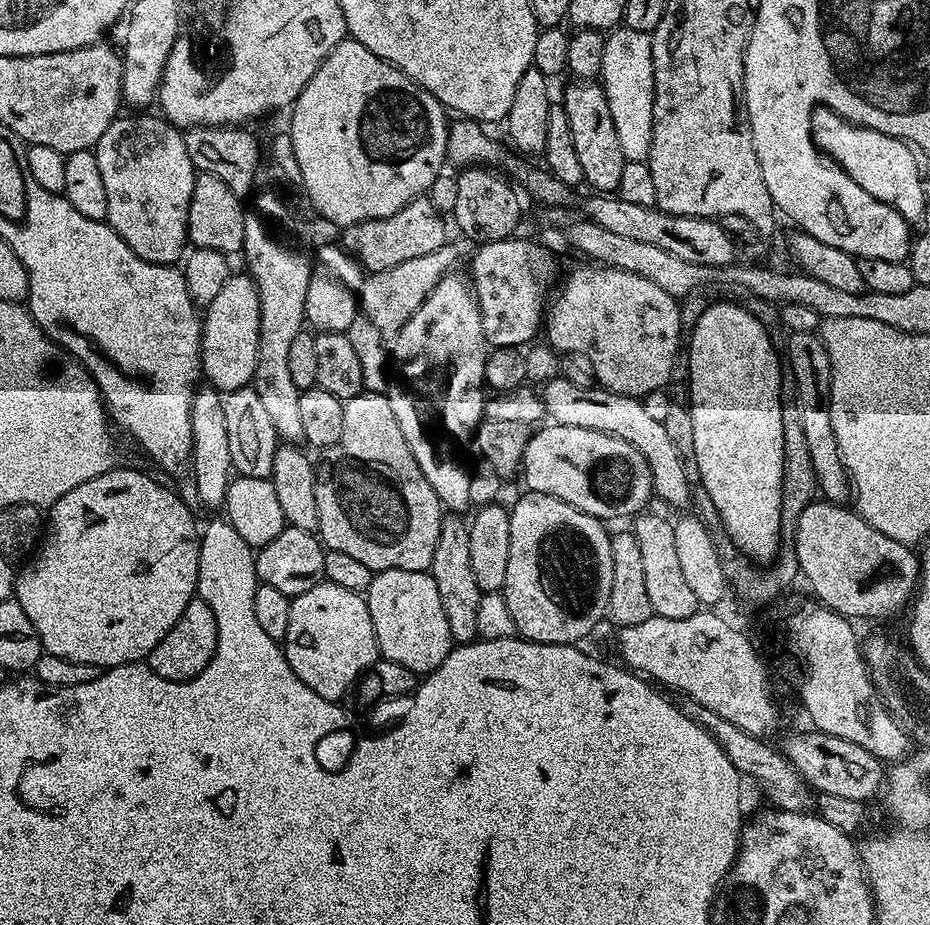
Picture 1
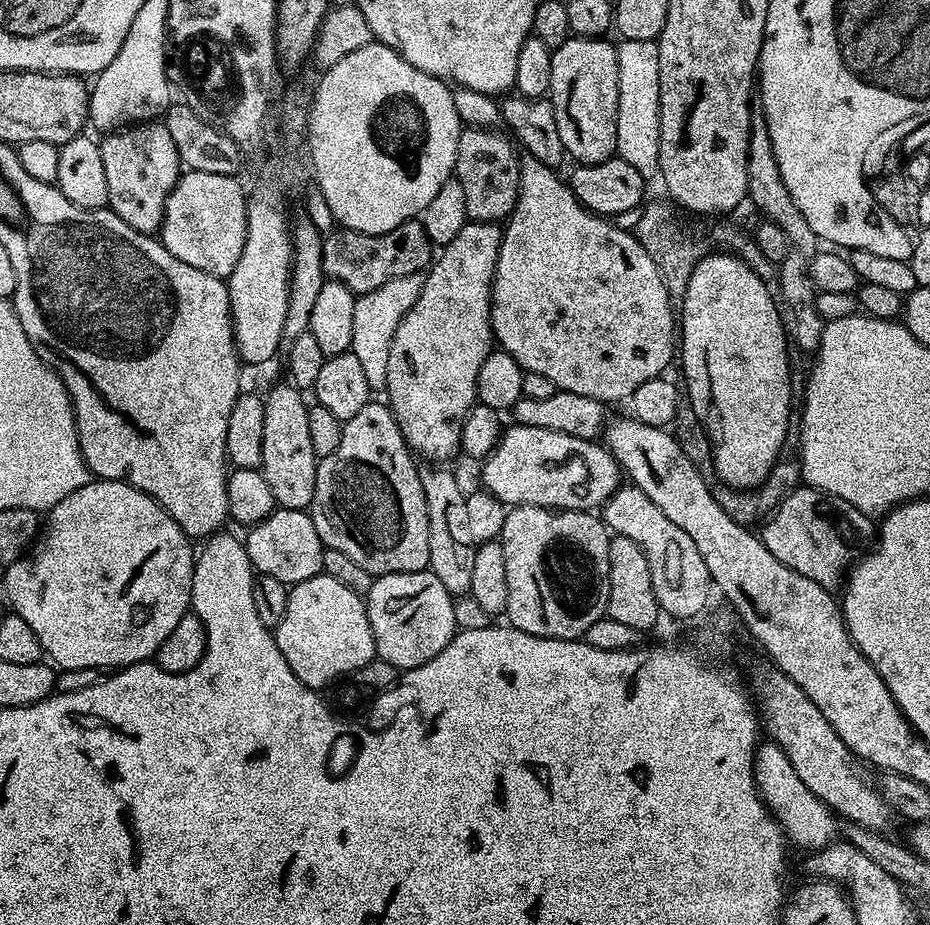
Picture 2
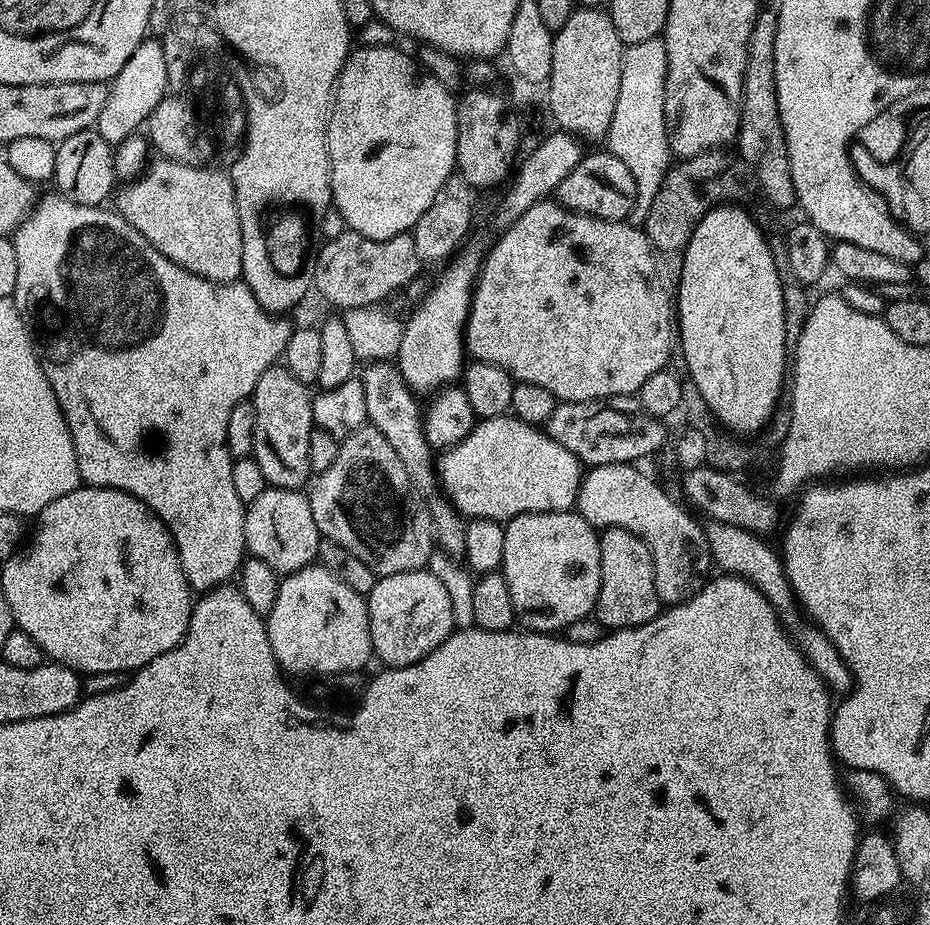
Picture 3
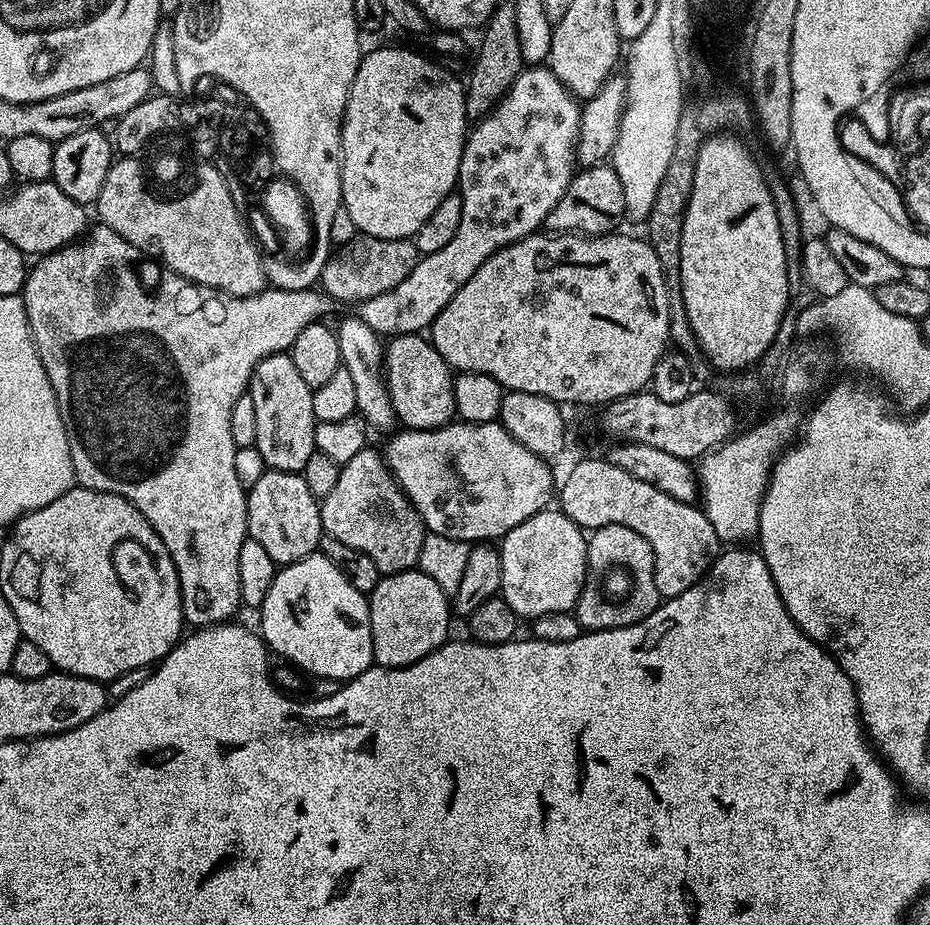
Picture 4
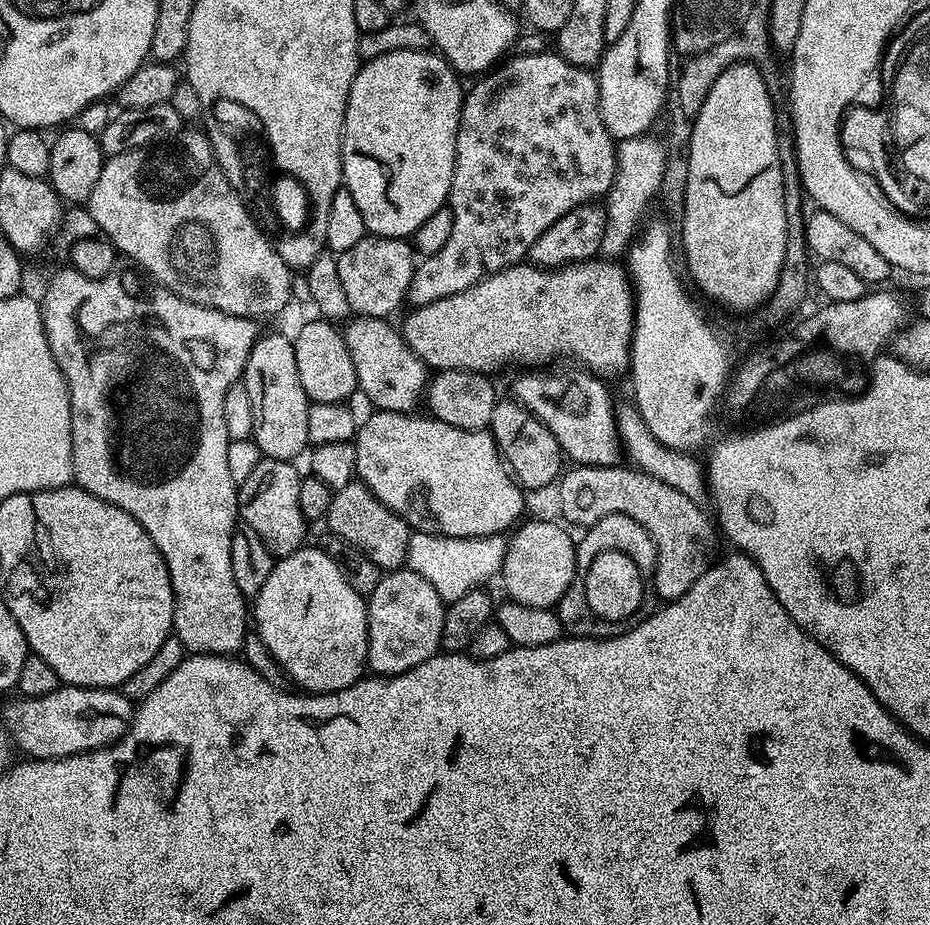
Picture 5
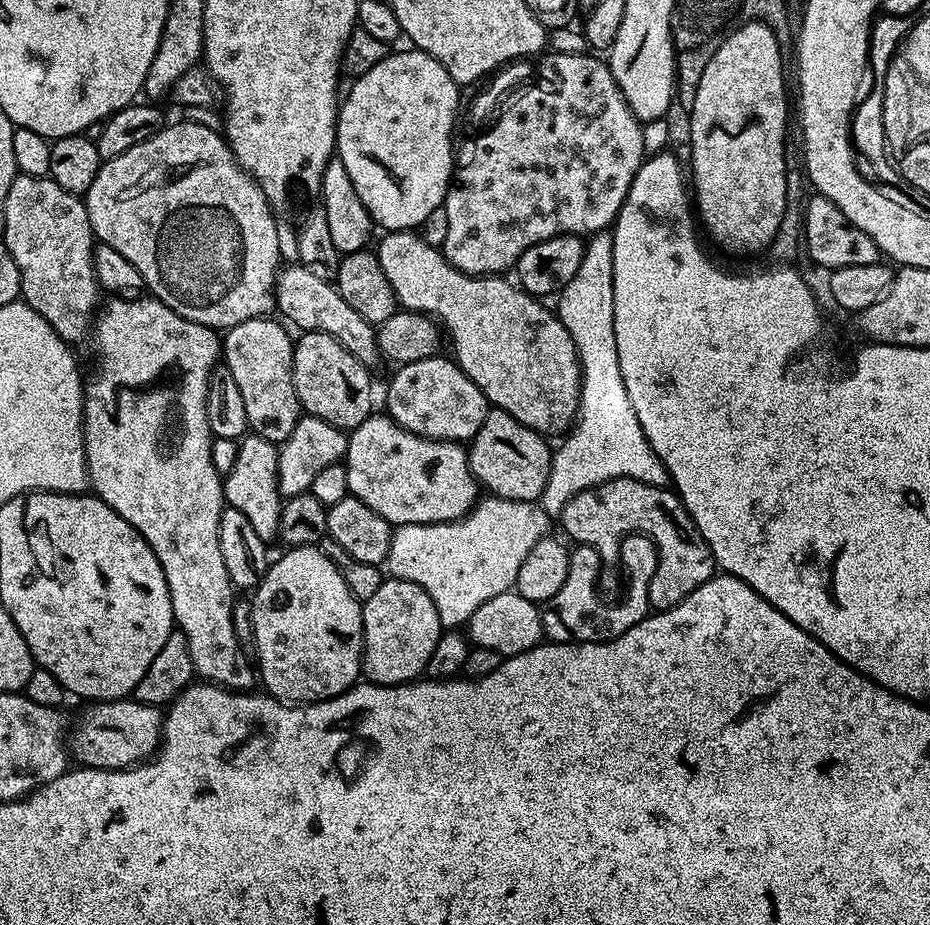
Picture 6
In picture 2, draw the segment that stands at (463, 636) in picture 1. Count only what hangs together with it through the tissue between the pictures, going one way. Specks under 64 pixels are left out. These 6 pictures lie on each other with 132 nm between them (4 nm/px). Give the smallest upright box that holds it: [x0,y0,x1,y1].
[420,466,477,598]

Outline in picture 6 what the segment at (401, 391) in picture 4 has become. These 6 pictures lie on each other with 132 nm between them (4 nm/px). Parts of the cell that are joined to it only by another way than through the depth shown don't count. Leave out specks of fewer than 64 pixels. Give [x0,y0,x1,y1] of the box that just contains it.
[275,262,382,366]

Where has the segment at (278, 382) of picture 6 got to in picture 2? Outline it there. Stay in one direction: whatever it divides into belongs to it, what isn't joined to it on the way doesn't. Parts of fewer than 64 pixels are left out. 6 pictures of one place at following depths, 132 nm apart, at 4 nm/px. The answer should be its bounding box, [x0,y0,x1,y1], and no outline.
[259,382,318,510]

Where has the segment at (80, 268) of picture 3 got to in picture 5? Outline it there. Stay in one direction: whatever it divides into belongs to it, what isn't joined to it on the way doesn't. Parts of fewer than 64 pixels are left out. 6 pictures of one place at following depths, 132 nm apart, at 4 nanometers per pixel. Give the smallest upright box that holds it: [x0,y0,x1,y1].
[38,51,617,656]

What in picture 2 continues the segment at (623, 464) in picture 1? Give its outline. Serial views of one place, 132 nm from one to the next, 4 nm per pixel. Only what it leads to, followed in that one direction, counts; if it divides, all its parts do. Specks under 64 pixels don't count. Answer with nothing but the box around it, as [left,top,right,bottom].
[482,423,622,510]

